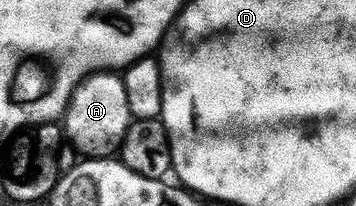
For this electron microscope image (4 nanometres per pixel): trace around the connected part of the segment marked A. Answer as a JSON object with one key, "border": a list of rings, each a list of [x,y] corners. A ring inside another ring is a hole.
{"border":[[[116,72],[91,74],[72,94],[67,111],[62,119],[62,127],[68,133],[67,141],[76,149],[77,155],[85,159],[111,158],[119,155],[126,132],[134,119],[130,112],[130,102],[126,100],[123,77]]]}

